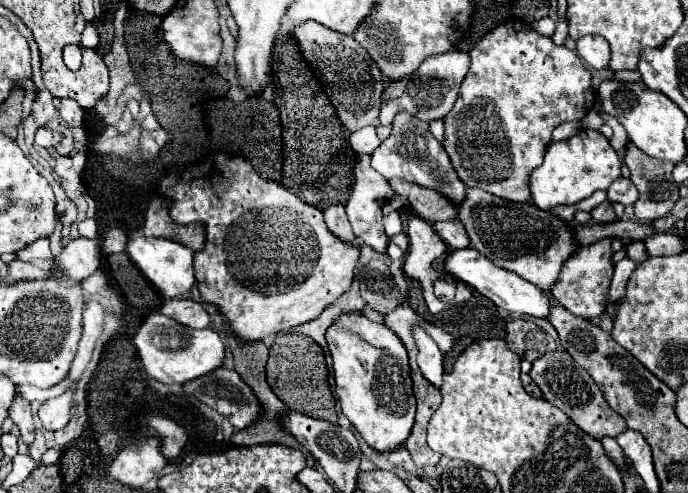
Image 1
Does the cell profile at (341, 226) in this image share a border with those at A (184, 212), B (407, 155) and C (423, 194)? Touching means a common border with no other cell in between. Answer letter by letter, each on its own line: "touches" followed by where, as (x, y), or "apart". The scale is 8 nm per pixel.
A: touches (333, 231)
B: apart
C: apart

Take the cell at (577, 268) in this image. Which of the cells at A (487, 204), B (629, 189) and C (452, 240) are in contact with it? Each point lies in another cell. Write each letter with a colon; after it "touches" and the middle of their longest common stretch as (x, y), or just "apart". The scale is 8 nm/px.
A: touches (562, 267)
B: apart
C: apart

